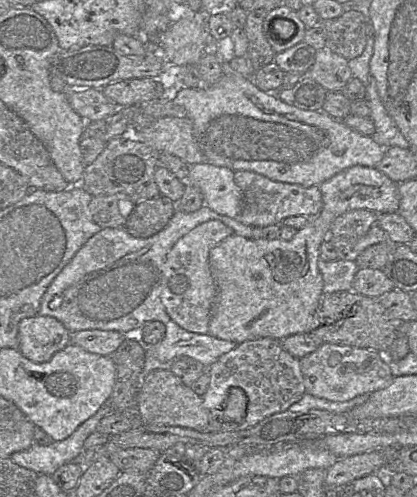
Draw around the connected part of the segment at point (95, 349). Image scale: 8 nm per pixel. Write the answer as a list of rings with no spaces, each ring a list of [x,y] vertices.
[[[81,330],[71,333],[71,344],[102,356],[109,356],[125,339],[124,333],[115,330]]]

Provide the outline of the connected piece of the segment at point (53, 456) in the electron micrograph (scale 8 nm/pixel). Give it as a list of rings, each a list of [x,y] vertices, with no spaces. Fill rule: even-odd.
[[[103,404],[95,415],[82,423],[66,439],[53,441],[47,446],[32,445],[26,450],[12,454],[10,459],[37,474],[51,476],[62,465],[81,461],[85,439],[97,430],[100,420],[109,413],[111,407],[109,404]]]

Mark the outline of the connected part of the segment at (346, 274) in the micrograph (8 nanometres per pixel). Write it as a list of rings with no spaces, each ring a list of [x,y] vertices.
[[[321,258],[318,261],[318,268],[323,277],[324,294],[352,291],[354,276],[360,269],[355,260],[323,261]]]

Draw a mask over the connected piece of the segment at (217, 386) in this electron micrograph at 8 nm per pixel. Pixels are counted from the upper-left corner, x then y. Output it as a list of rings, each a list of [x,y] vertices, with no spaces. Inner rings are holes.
[[[260,338],[256,340],[238,343],[231,351],[223,354],[220,358],[207,368],[210,383],[207,391],[202,396],[203,406],[209,410],[208,432],[239,431],[247,430],[255,426],[264,418],[288,410],[298,402],[305,394],[304,380],[300,367],[300,360],[286,351],[280,340],[273,338]],[[232,387],[241,388],[247,396],[247,410],[242,422],[223,421],[223,410],[228,391]]]

